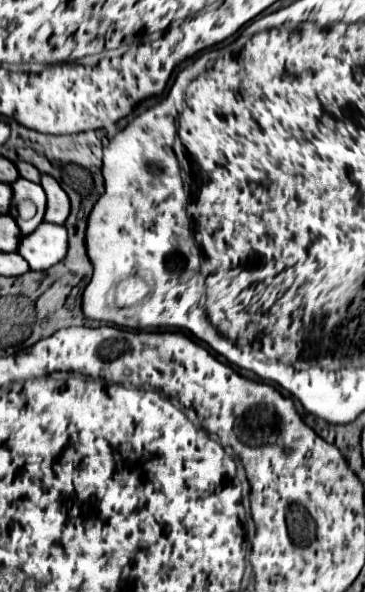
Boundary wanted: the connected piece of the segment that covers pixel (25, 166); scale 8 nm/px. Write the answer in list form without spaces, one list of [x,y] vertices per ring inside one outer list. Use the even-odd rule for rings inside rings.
[[[20,161],[20,163],[16,163],[16,167],[18,167],[20,177],[24,177],[24,179],[28,179],[28,181],[32,181],[32,183],[38,183],[38,181],[40,181],[40,171],[38,171],[34,165]]]

